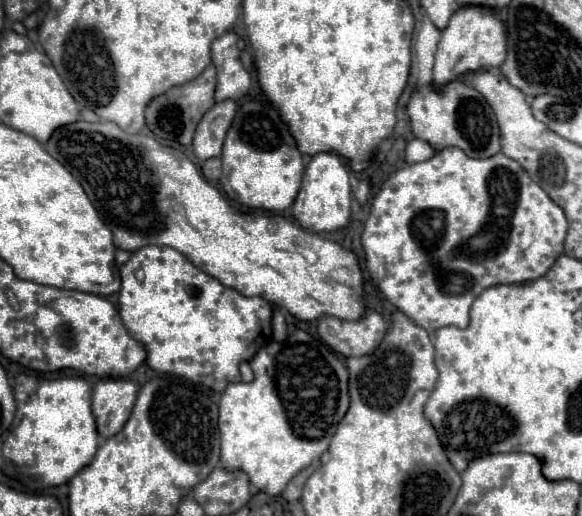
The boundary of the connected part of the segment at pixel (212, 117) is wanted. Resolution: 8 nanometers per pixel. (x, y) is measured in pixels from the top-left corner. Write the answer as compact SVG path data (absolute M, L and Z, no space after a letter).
M232 99L216 103L204 119L198 123L196 133L194 133L194 155L198 159L210 159L210 157L220 157L224 135L236 115L236 103Z

